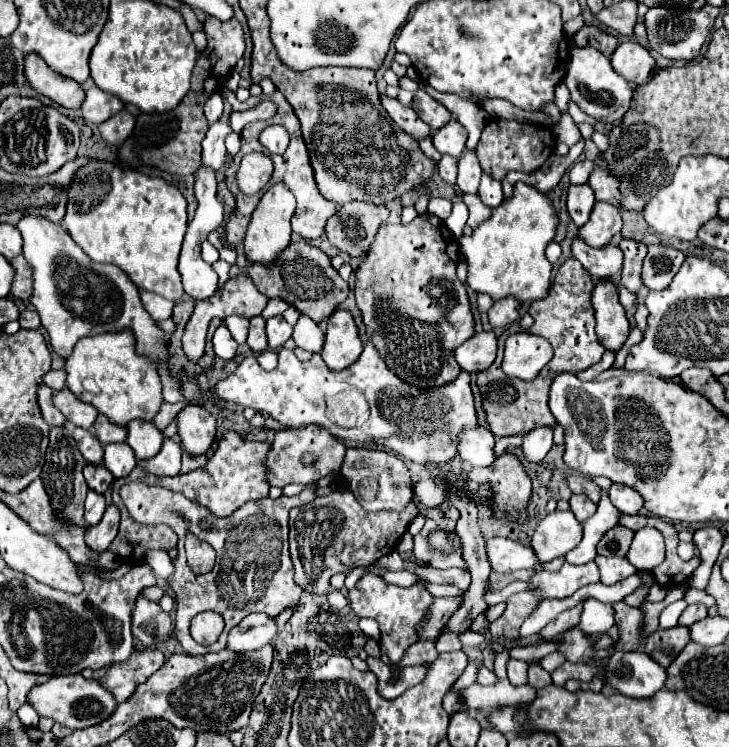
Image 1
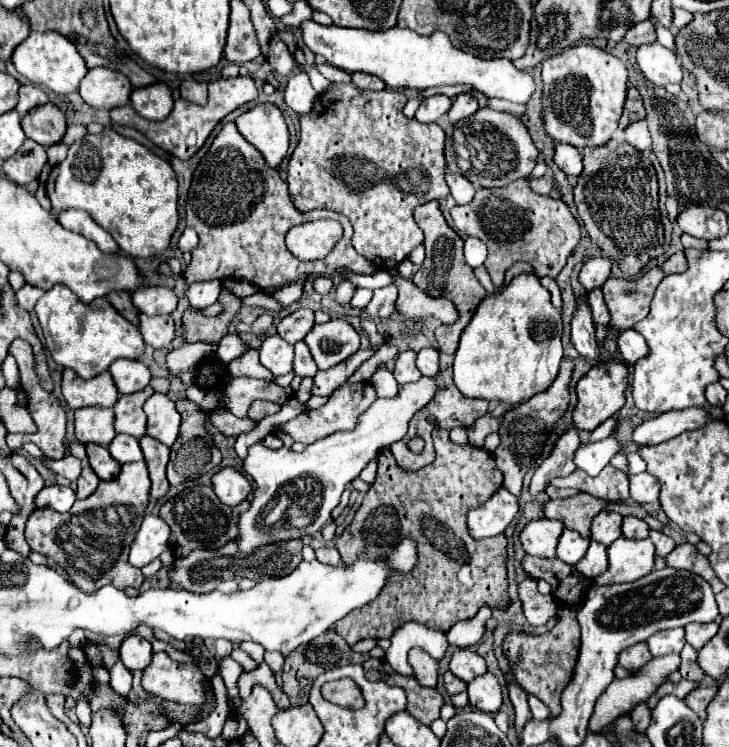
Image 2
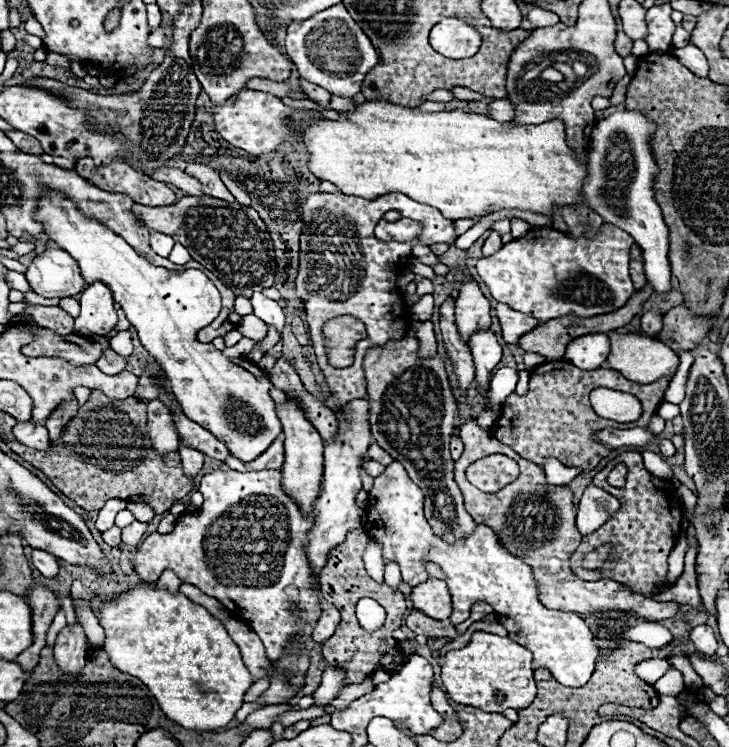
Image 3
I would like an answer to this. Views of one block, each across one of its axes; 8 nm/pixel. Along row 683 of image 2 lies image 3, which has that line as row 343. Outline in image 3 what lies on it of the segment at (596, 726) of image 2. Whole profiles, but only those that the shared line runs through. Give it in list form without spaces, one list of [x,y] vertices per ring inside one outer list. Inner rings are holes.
[[[608,332],[610,344],[612,344],[612,352],[608,356],[608,366],[612,370],[618,370],[622,376],[626,376],[632,382],[638,384],[652,384],[664,376],[672,378],[678,370],[678,356],[672,348],[668,348],[666,344],[662,344],[656,338],[646,338],[646,336],[628,336],[628,334],[616,334],[616,332]]]

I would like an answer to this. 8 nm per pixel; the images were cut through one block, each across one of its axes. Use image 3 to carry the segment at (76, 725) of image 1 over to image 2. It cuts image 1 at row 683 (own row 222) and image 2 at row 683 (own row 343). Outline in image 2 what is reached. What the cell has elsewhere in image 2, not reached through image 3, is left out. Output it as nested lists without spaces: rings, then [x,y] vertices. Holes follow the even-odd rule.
[[[156,652],[142,672],[142,688],[162,700],[200,706],[204,674],[194,664],[178,664],[166,652]]]

